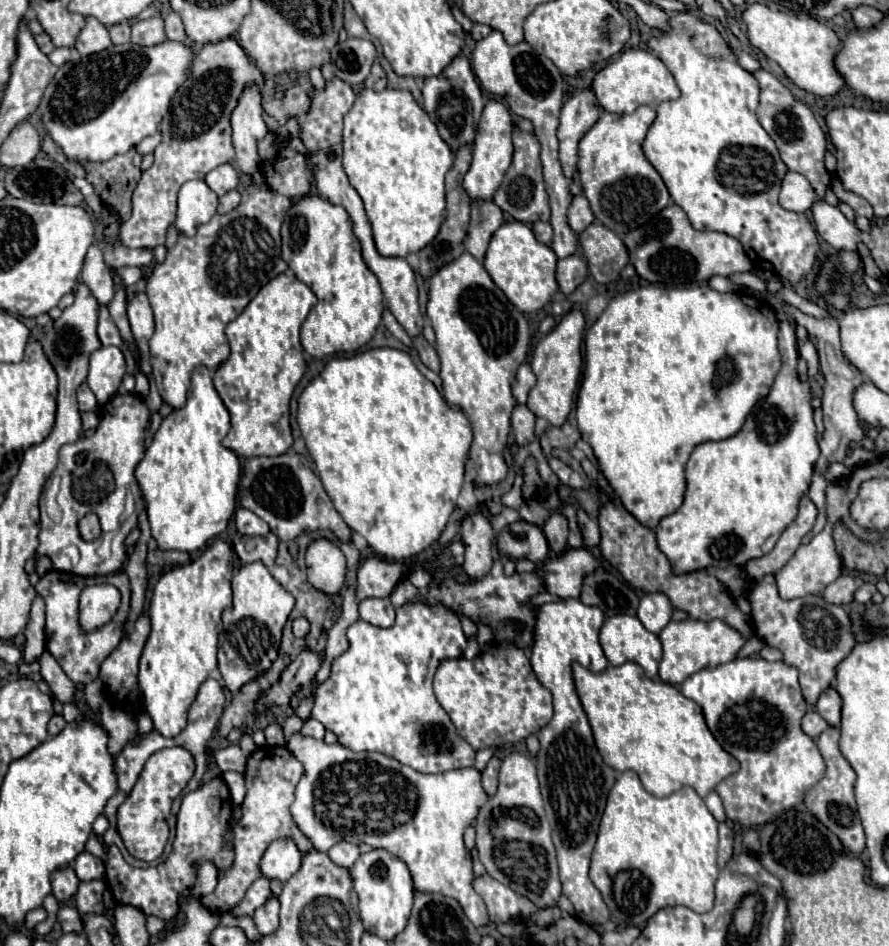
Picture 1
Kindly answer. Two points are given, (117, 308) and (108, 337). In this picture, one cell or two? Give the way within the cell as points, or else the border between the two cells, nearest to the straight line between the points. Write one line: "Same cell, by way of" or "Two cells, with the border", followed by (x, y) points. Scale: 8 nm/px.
Two cells, with the border (107, 307), (110, 316), (112, 317), (114, 324), (116, 324), (116, 326), (118, 327), (118, 330), (120, 331), (121, 337), (123, 338), (124, 342)

